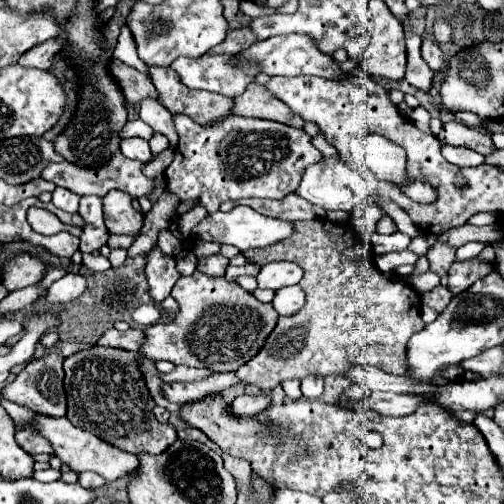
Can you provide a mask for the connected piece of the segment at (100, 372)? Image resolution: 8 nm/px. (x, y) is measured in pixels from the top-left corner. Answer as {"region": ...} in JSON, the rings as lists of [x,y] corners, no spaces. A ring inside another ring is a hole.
{"region":[[[92,345],[70,355],[64,361],[64,389],[68,411],[66,417],[82,417],[82,421],[96,421],[96,437],[126,451],[148,451],[158,455],[172,445],[178,435],[170,423],[160,423],[154,417],[154,399],[148,391],[144,375],[140,371],[140,351],[124,351],[114,347]]]}

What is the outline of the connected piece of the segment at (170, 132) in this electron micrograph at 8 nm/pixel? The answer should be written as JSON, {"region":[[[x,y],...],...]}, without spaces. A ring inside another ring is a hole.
{"region":[[[148,98],[141,103],[139,117],[155,132],[166,135],[170,146],[176,146],[178,134],[172,123],[172,114],[155,99]]]}

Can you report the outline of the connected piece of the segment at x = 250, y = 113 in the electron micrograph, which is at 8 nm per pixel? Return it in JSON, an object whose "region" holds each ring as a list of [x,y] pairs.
{"region":[[[250,83],[250,87],[246,87],[242,95],[234,97],[232,115],[270,119],[298,129],[304,127],[304,121],[296,113],[292,113],[286,103],[280,103],[280,99],[272,99],[272,95],[268,95],[268,91],[264,91],[264,87],[258,83]]]}

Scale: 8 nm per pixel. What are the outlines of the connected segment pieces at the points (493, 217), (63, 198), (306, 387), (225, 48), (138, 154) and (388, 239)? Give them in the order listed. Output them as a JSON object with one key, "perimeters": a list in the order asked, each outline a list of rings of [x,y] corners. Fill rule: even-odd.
{"perimeters":[[[[476,213],[468,219],[470,225],[490,225],[490,223],[496,223],[496,221],[498,221],[496,213]]],[[[56,187],[54,193],[52,193],[52,203],[62,209],[62,211],[68,211],[68,213],[78,213],[78,201],[80,197],[64,187]]],[[[308,375],[302,379],[302,395],[306,399],[318,399],[324,391],[324,377],[320,375]]],[[[246,27],[240,29],[228,29],[226,39],[222,43],[218,43],[216,47],[210,49],[210,53],[218,53],[218,55],[236,55],[240,51],[244,51],[244,47],[250,47],[256,41],[256,37],[252,35],[252,31],[248,31]]],[[[130,137],[122,141],[122,155],[128,159],[138,159],[138,161],[150,161],[150,145],[142,137]]],[[[396,231],[392,235],[383,235],[380,233],[374,233],[372,235],[374,239],[374,253],[394,253],[394,251],[404,251],[410,243],[410,237]]]]}

